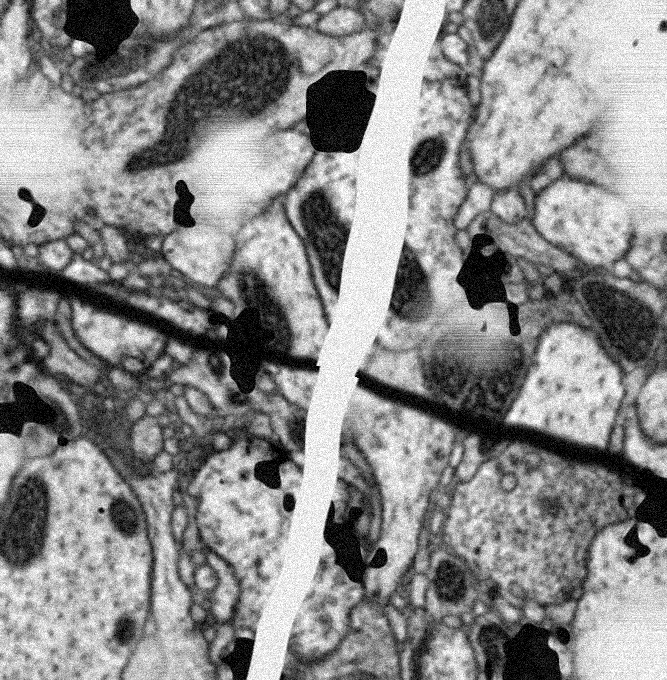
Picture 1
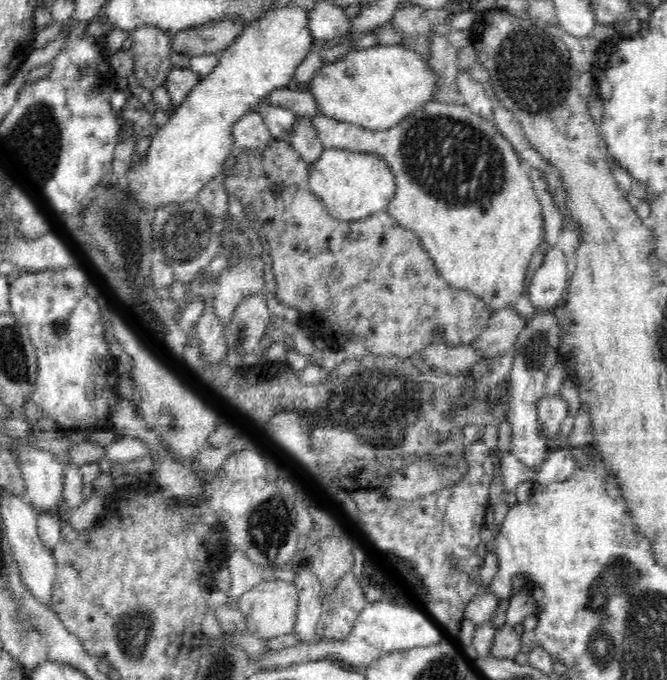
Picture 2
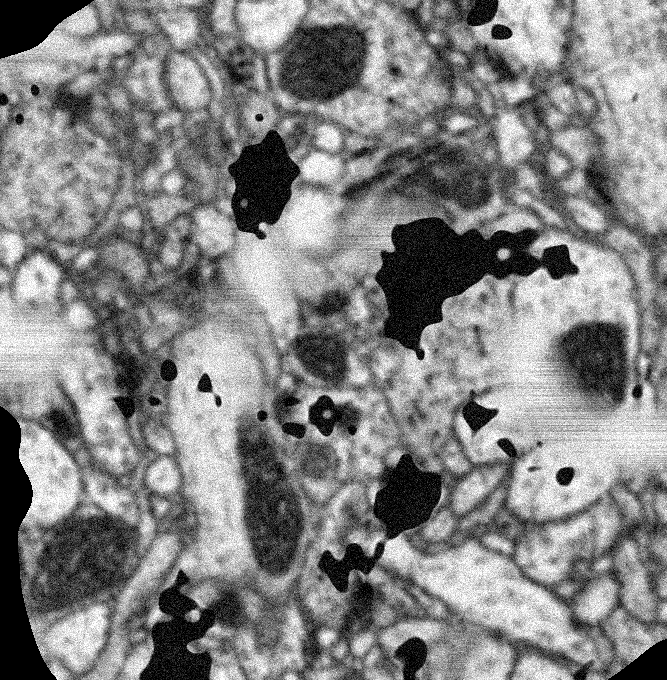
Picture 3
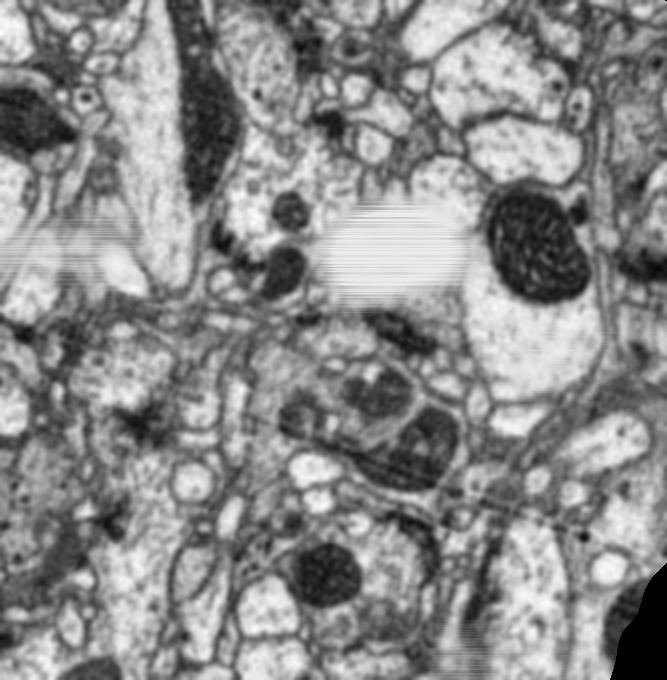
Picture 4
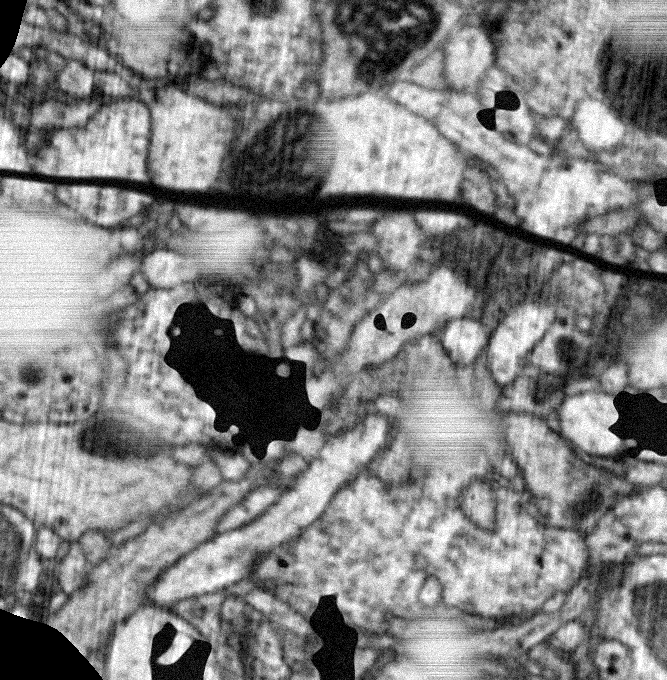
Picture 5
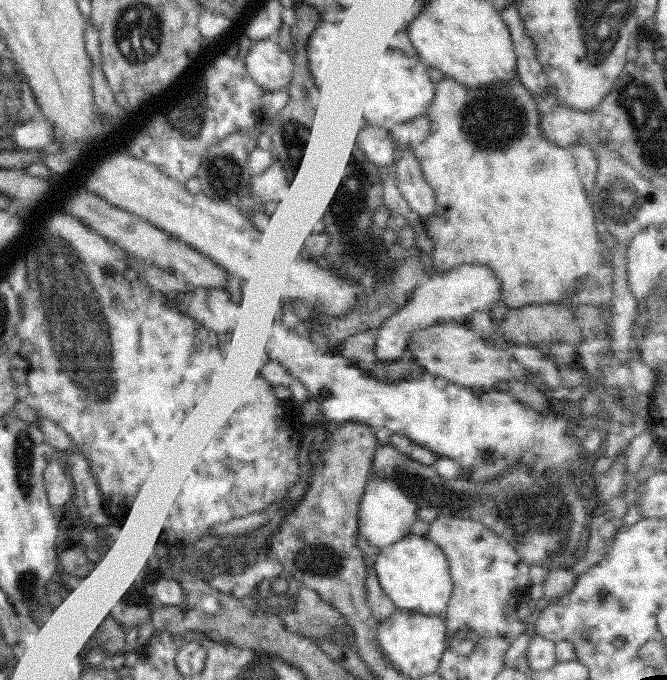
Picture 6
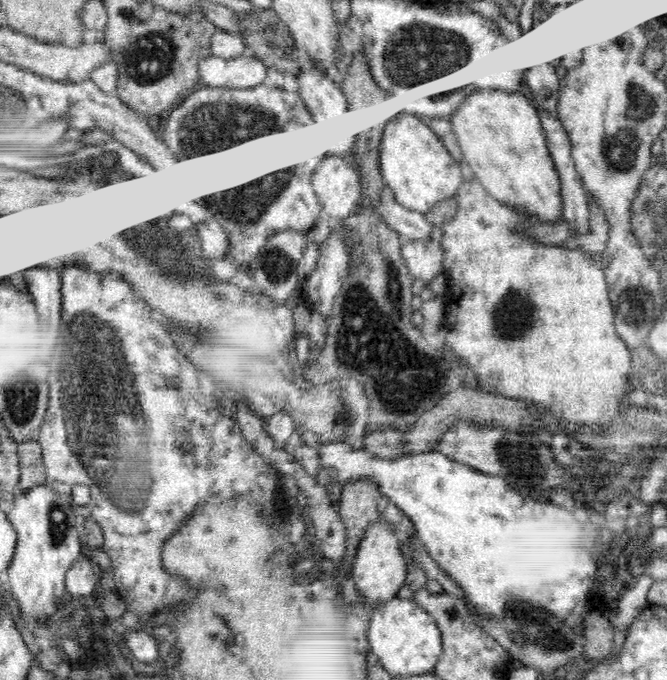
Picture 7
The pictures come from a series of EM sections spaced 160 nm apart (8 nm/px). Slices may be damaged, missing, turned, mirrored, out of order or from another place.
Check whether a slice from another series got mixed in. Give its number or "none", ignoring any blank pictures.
1

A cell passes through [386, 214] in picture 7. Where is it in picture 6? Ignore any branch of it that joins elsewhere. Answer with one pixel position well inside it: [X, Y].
[420, 198]

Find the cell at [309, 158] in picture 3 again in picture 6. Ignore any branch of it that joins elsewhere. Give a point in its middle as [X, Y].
[449, 298]

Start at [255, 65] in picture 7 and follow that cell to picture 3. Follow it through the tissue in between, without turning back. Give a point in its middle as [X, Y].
[469, 492]

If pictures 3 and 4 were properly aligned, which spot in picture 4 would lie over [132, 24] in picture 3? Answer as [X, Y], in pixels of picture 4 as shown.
[128, 640]

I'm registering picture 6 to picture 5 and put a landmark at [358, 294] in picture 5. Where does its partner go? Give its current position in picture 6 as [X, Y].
[363, 260]

